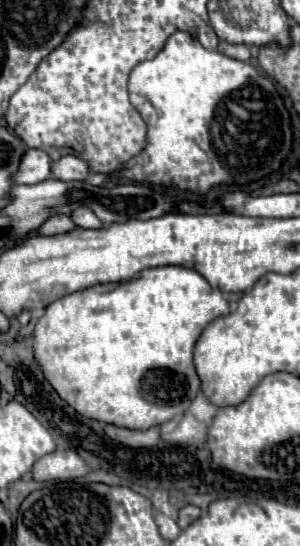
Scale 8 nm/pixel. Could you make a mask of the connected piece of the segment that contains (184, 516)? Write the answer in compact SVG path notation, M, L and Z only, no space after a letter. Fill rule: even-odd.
M185 506L185 508L181 508L181 512L179 512L179 526L181 528L187 528L193 520L197 520L197 516L201 516L201 508L197 508L197 506Z

